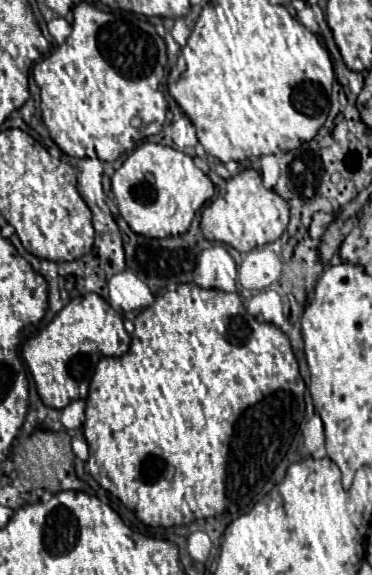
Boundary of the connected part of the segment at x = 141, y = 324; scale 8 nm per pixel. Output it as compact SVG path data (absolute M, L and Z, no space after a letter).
M194 283L180 285L174 291L158 295L156 301L138 313L134 319L132 347L122 357L102 357L96 365L94 377L90 381L90 393L86 401L86 421L84 437L90 445L90 456L86 461L86 471L112 495L116 495L136 517L150 527L174 527L196 521L198 517L232 513L238 515L248 509L260 495L264 483L272 477L272 471L286 455L294 433L304 417L304 379L298 371L296 357L292 353L288 337L272 323L256 321L244 307L238 293L226 293L218 289L202 289Z

